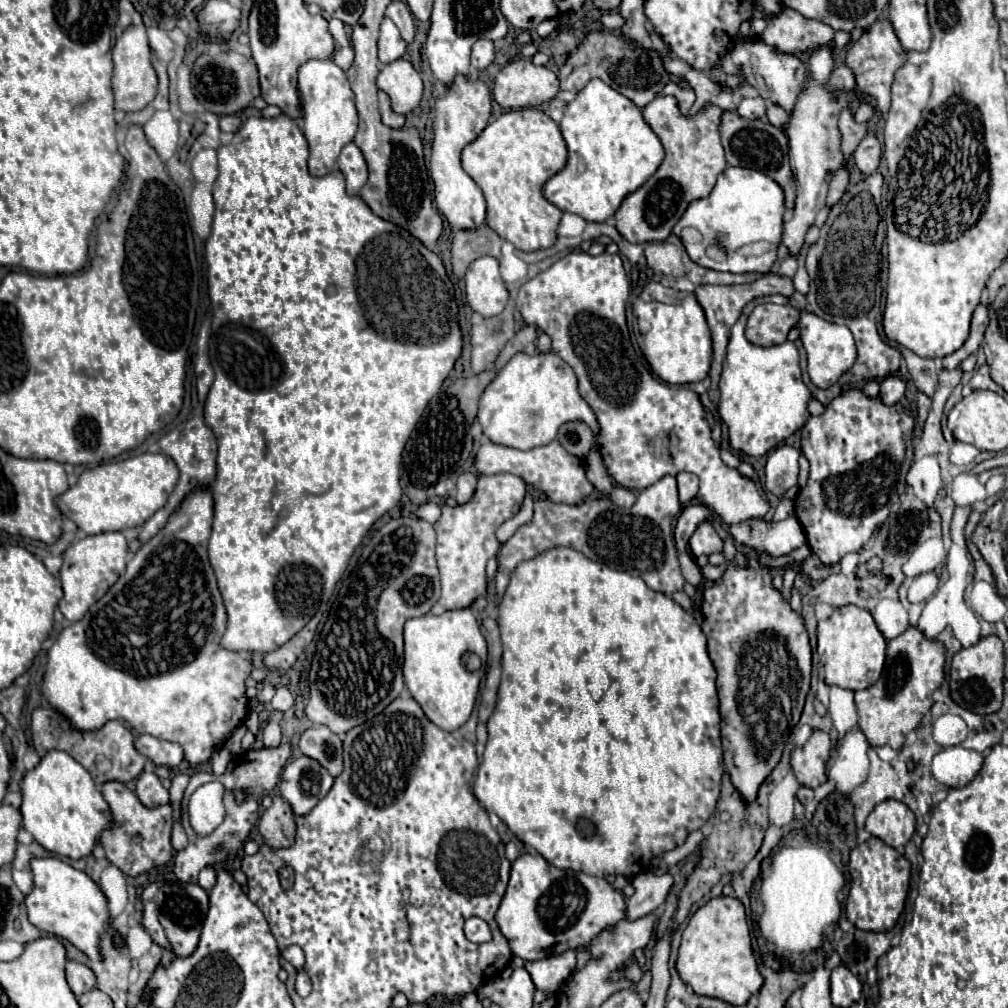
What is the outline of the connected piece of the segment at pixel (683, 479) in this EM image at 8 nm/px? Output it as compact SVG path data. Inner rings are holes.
M680 472L676 476L678 480L678 494L680 494L680 502L688 504L690 500L694 500L696 492L698 492L698 478L690 472Z

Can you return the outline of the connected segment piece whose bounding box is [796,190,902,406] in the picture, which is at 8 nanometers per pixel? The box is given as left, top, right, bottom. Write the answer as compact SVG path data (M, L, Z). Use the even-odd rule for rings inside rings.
M862 190L844 204L842 212L838 204L832 206L826 224L820 228L820 240L808 248L806 270L810 276L810 290L806 294L806 300L808 300L806 310L814 312L816 316L828 322L848 326L850 332L854 334L856 348L858 348L858 358L854 366L834 386L820 390L818 386L812 384L808 376L806 352L802 342L796 340L796 346L800 350L800 366L802 366L804 384L812 390L814 398L820 400L824 406L828 406L832 398L836 396L836 386L846 388L846 386L856 386L868 380L884 380L900 372L900 364L902 364L900 350L882 342L876 330L876 316L880 312L880 298L876 302L876 286L880 282L880 254L874 248L874 234L876 234L878 220L880 218L878 218L878 210L876 210L872 194ZM818 282L838 282L838 284L818 284Z

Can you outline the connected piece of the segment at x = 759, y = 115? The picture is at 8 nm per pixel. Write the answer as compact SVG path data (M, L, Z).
M756 96L756 98L744 98L738 104L738 114L742 118L748 118L748 120L764 120L766 118L764 100L760 96Z

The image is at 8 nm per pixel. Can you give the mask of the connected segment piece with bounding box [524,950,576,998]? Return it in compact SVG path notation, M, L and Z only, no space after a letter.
M570 950L560 956L528 962L528 964L524 964L524 968L532 974L534 986L538 990L544 990L546 998L554 998L556 992L560 990L560 986L566 982L566 978L576 968L576 954Z

